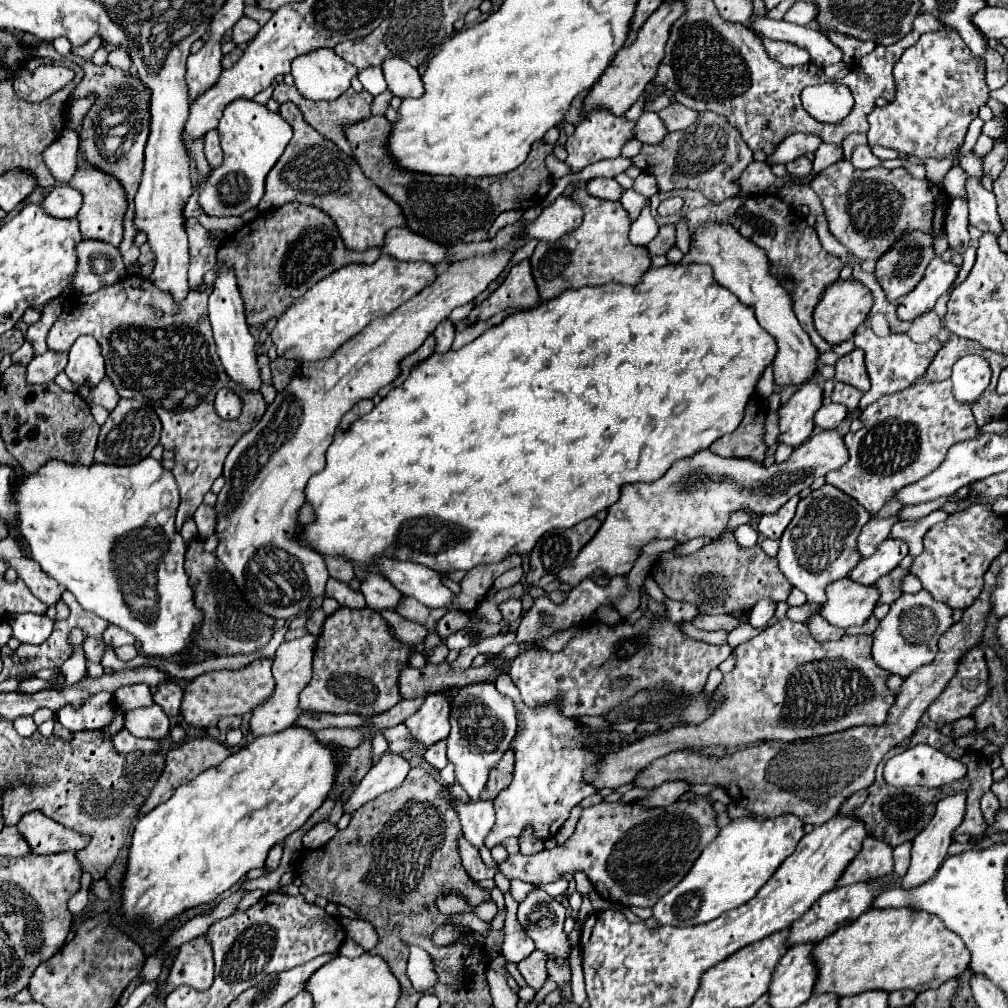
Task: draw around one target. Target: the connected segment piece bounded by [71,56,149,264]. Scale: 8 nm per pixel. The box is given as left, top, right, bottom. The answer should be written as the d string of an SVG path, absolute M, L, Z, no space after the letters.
M71 56L85 72L83 80L75 88L73 100L87 96L87 94L99 94L99 100L91 106L87 112L83 124L81 124L81 136L79 136L79 154L85 158L87 164L93 168L111 174L117 178L125 190L129 208L125 212L125 238L119 245L119 252L125 264L135 264L139 258L139 248L133 246L133 219L135 216L134 198L143 172L143 150L149 136L149 96L147 88L139 84L139 78L133 74L125 74L119 68L113 68L111 64L95 66L91 60L83 60L79 56Z

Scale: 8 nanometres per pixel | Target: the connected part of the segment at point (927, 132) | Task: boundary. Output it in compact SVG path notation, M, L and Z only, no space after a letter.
M949 26L945 28L947 32L923 34L895 64L897 96L885 108L871 112L869 146L877 144L917 158L945 158L963 144L973 114L977 116L979 106L989 98L989 88L985 84L985 64L971 56L959 34Z

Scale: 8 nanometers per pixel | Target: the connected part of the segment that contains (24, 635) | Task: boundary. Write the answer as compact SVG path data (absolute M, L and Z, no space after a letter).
M33 612L17 614L17 616L9 618L7 622L13 628L13 636L19 642L27 642L27 644L45 642L55 624L47 614L33 614Z

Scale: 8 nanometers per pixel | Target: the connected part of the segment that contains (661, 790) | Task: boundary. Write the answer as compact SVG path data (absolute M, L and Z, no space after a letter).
M667 782L661 784L657 790L653 790L649 796L645 796L641 802L645 806L667 806L679 800L685 792L687 792L687 782Z

